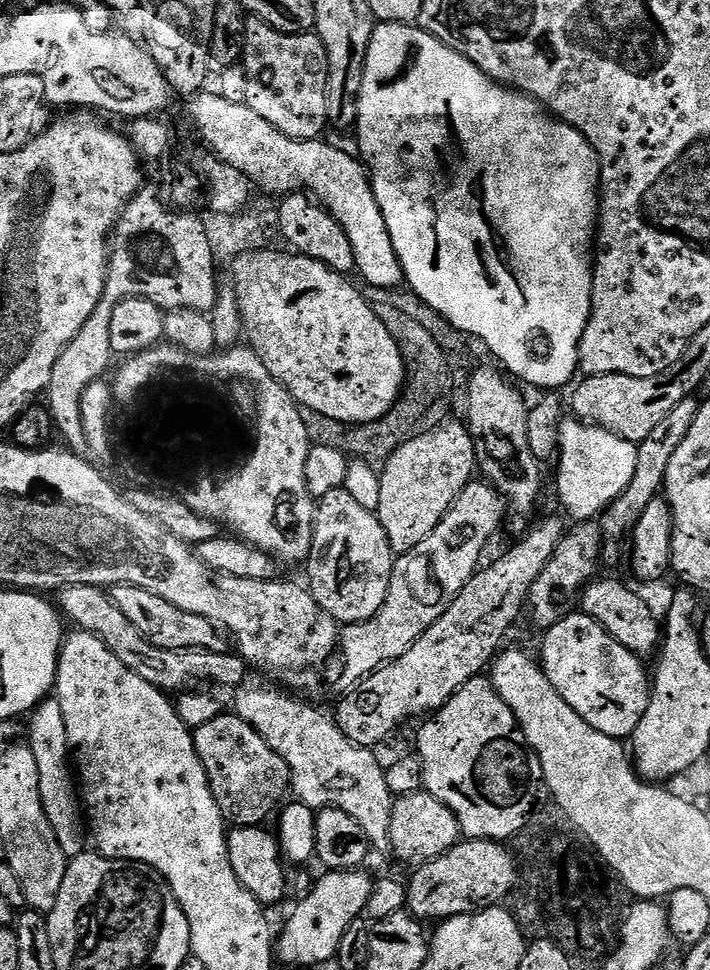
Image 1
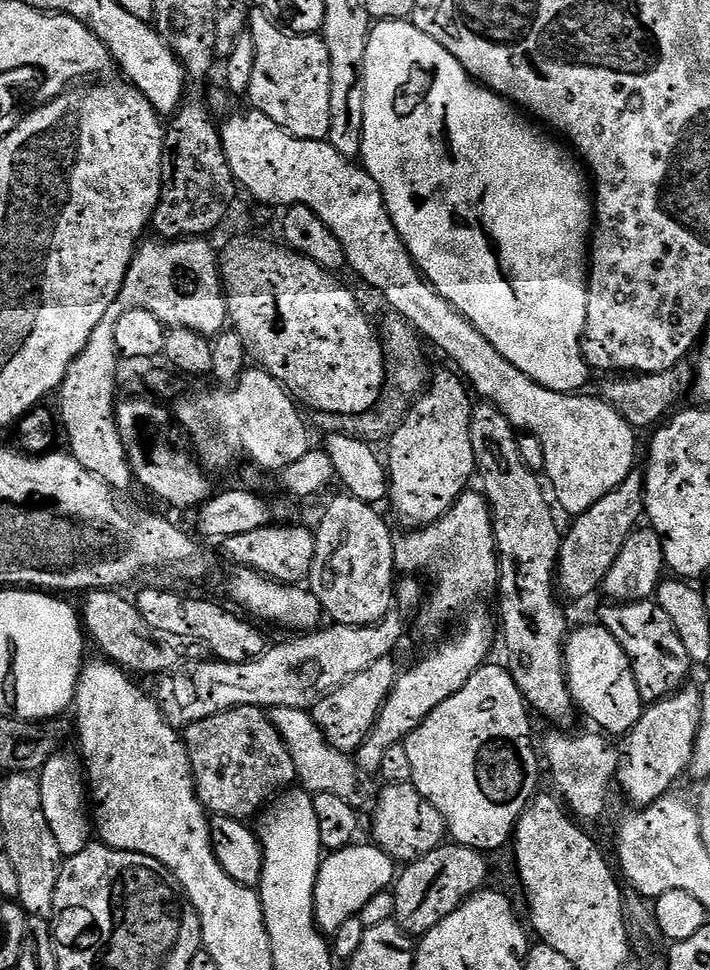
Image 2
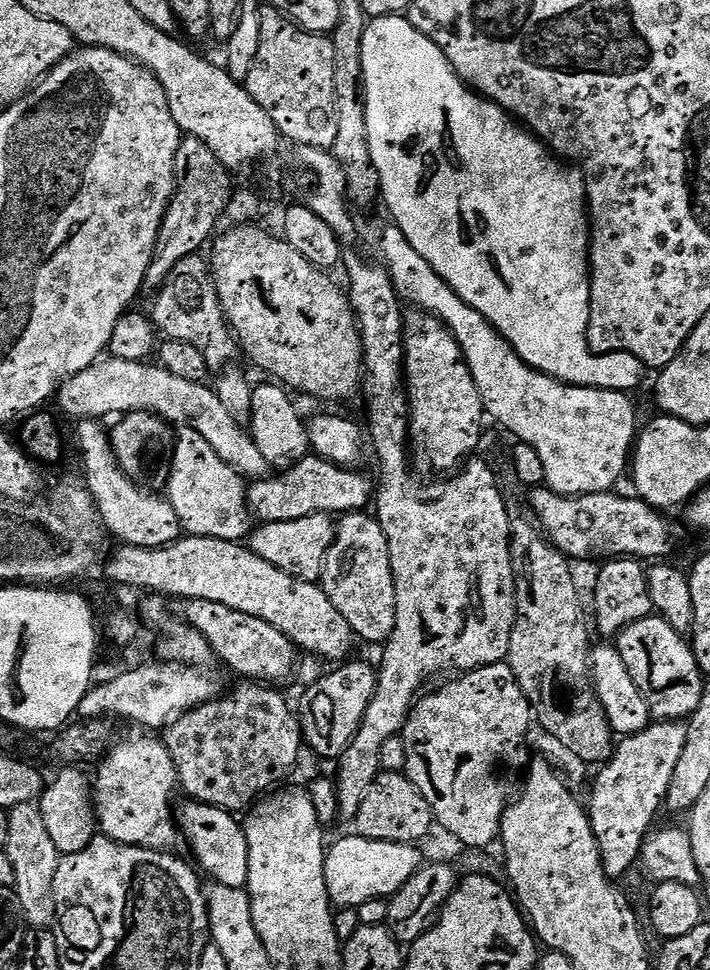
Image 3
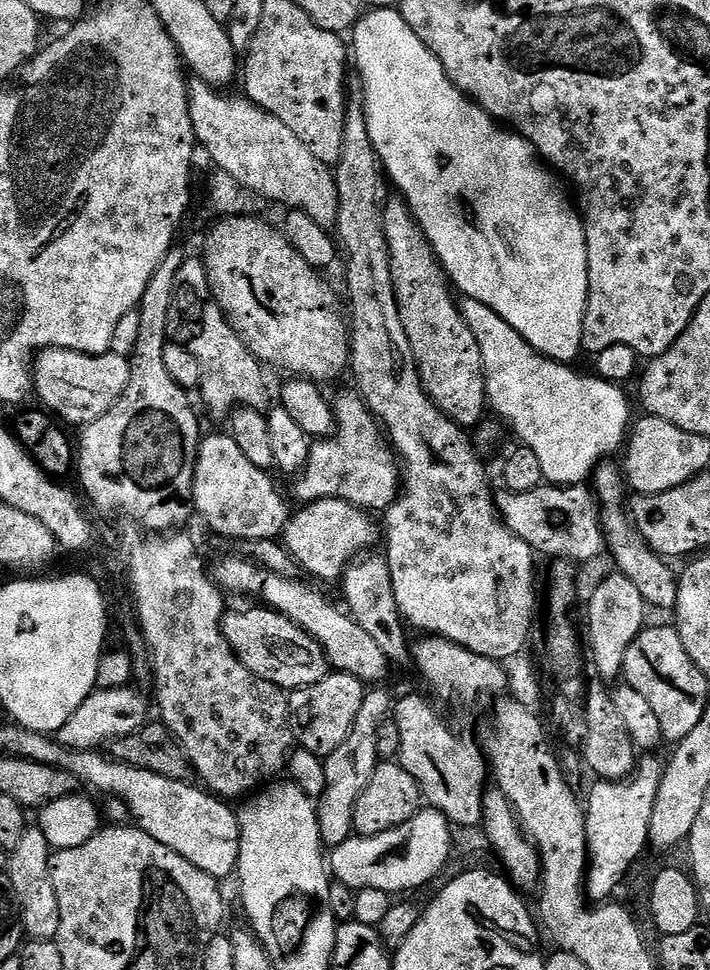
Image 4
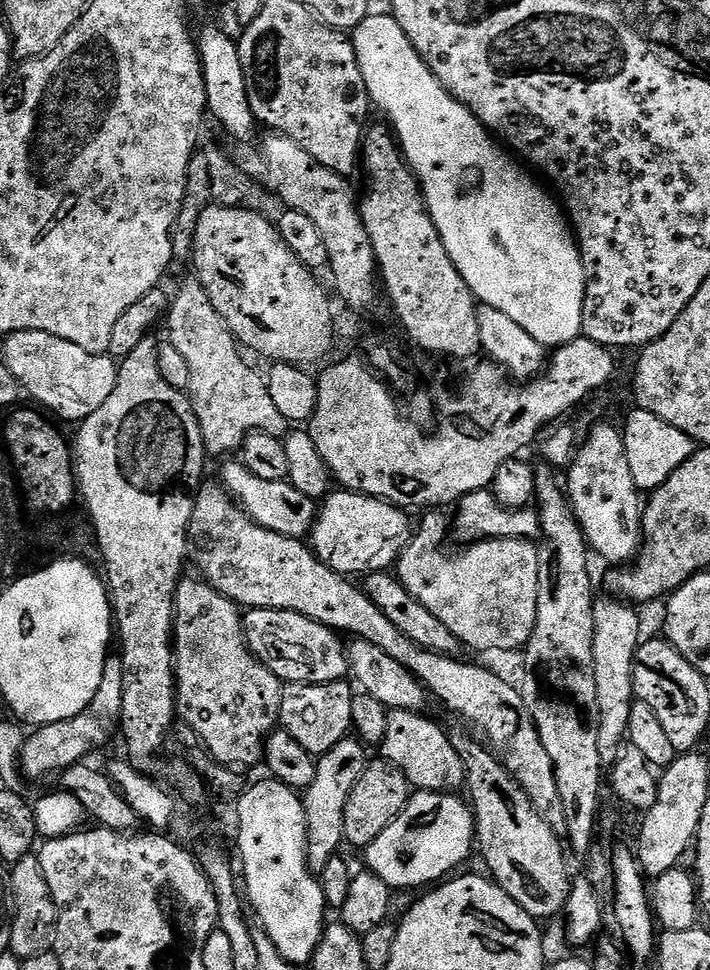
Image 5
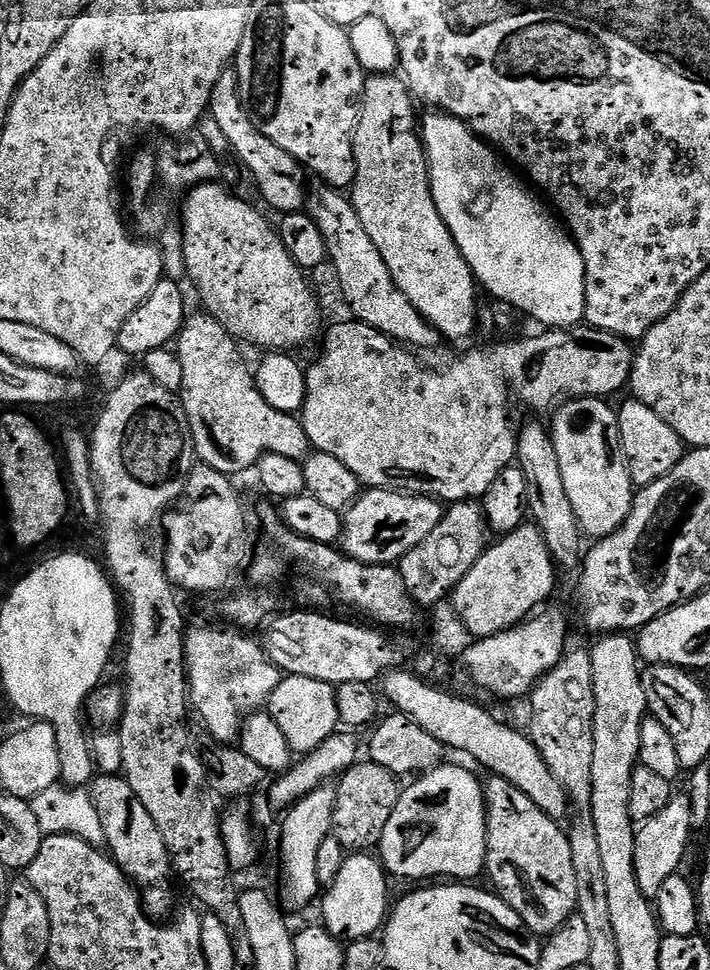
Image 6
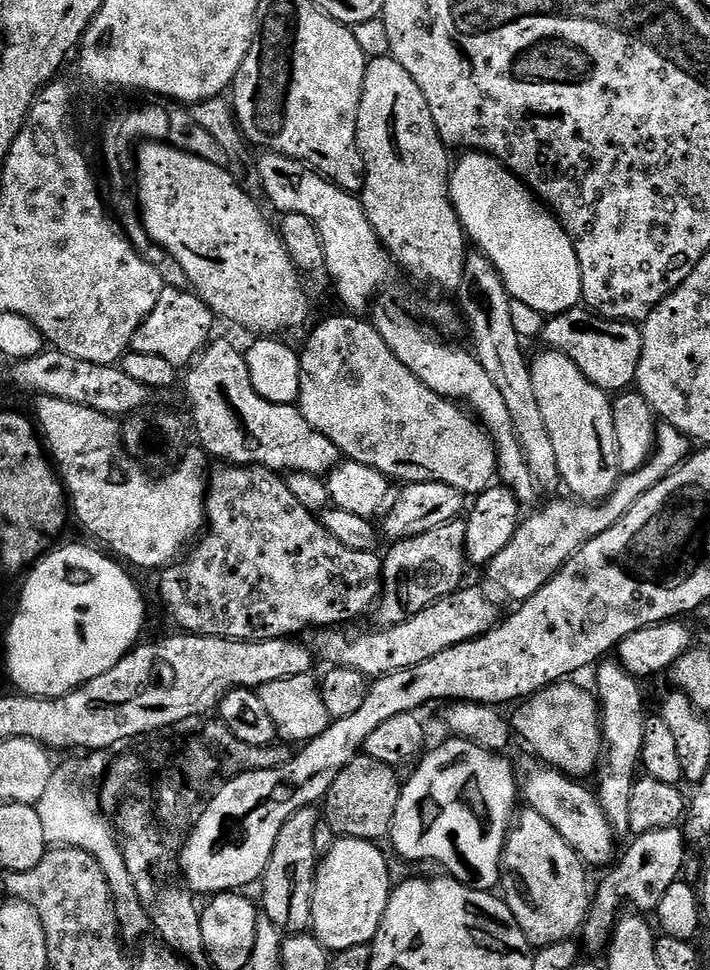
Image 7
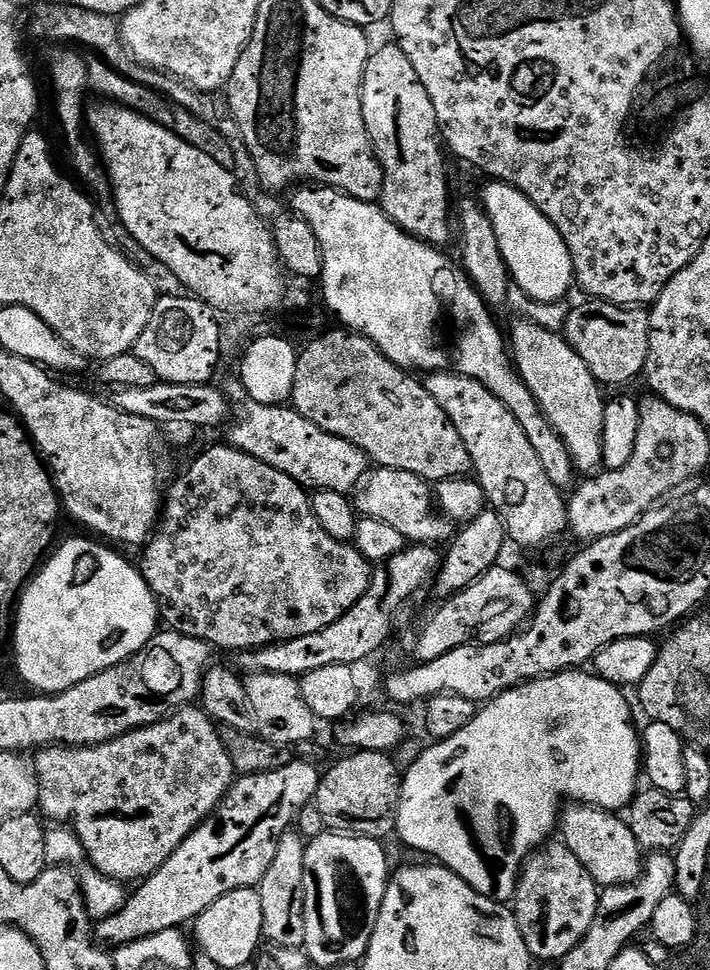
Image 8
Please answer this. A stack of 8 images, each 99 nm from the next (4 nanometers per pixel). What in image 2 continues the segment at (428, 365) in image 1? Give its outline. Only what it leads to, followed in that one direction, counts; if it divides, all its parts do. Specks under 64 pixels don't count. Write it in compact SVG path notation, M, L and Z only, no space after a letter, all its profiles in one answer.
M390 312L387 315L382 324L378 326L384 356L383 388L378 402L370 411L356 415L312 412L310 424L313 429L318 428L325 435L346 435L371 444L378 444L380 441L383 443L390 440L397 432L398 426L404 423L408 412L426 389L432 370L429 370L427 362L424 361L422 352L424 342L416 328L396 313Z

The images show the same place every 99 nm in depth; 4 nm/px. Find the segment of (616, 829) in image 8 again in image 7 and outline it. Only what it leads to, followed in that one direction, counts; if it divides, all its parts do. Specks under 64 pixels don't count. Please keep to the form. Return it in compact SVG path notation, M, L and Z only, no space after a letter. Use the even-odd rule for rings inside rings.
M539 759L524 760L515 769L519 795L529 809L537 811L546 818L558 834L569 843L570 847L584 861L585 865L600 868L603 864L611 865L617 859L616 843L618 837L610 826L606 814L600 805L600 797L587 788L587 783L566 775L556 768L550 768ZM613 859L613 860L612 860ZM612 860L612 861L611 861ZM593 864L593 866L592 866Z

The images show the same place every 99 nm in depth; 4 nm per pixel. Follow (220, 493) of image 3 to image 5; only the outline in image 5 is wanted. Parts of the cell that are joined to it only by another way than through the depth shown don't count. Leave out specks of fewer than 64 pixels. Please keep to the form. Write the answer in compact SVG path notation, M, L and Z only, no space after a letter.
M243 462L226 465L220 476L219 479L233 500L243 508L250 519L266 530L274 530L295 540L304 540L316 525L317 501L306 498L306 494L301 494L299 490L294 490L294 486L287 480L266 482L266 478L257 478L256 475L250 474Z

